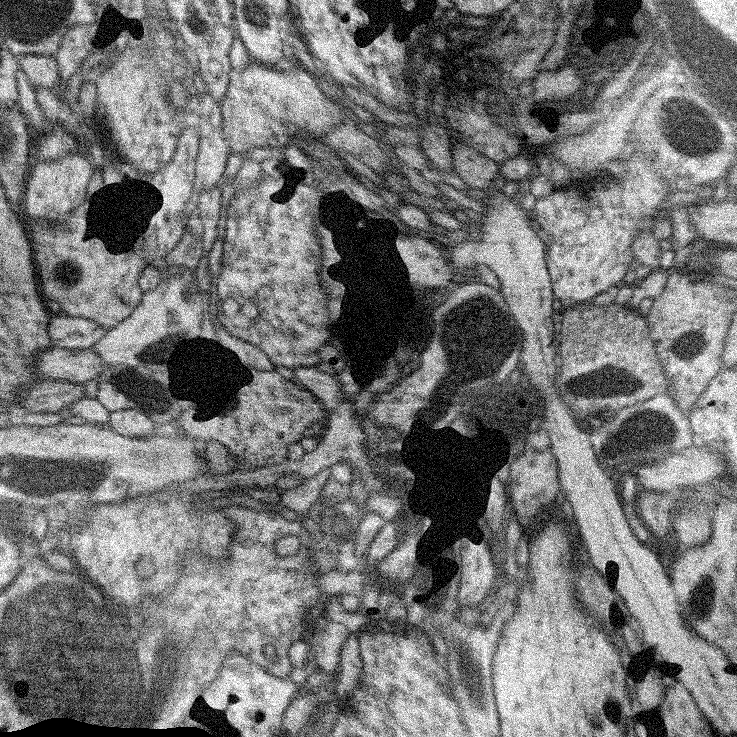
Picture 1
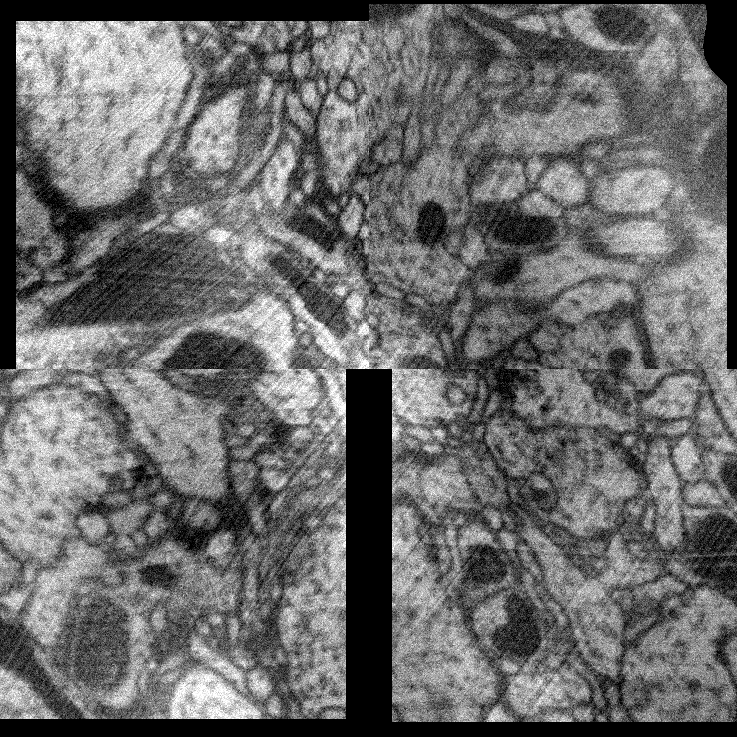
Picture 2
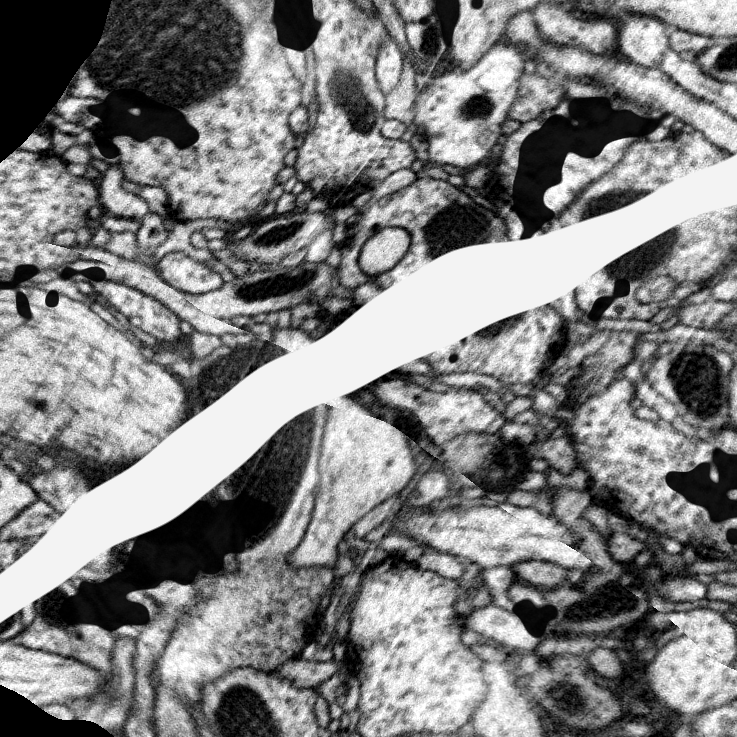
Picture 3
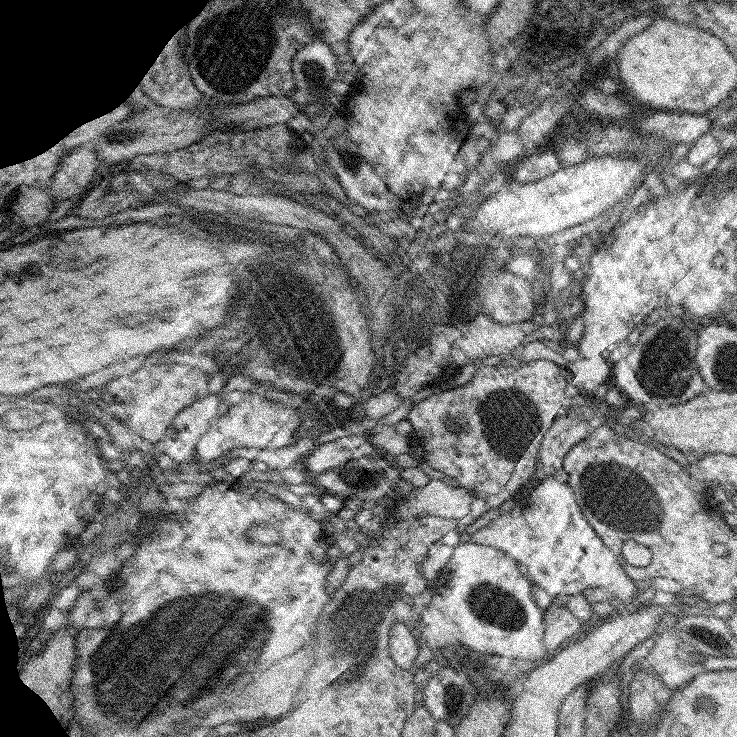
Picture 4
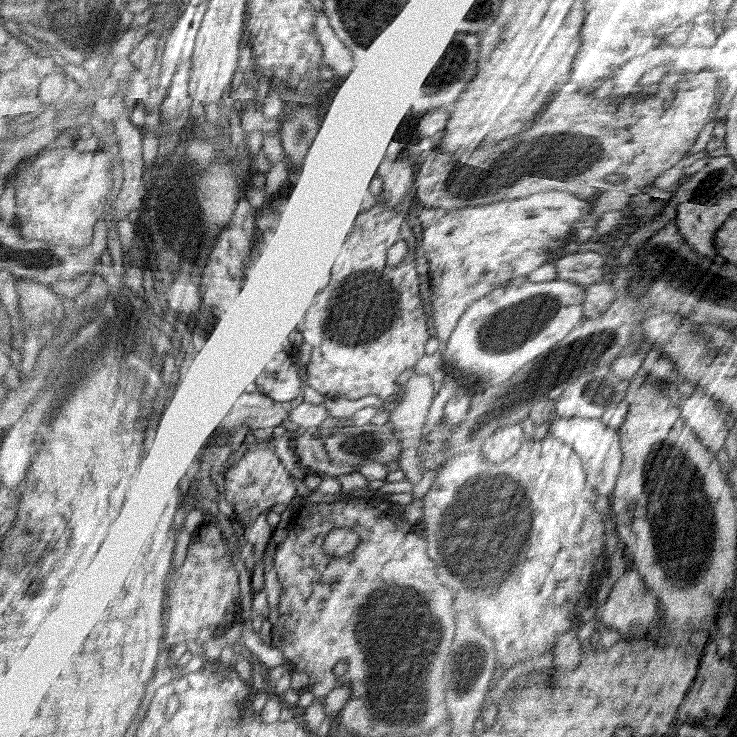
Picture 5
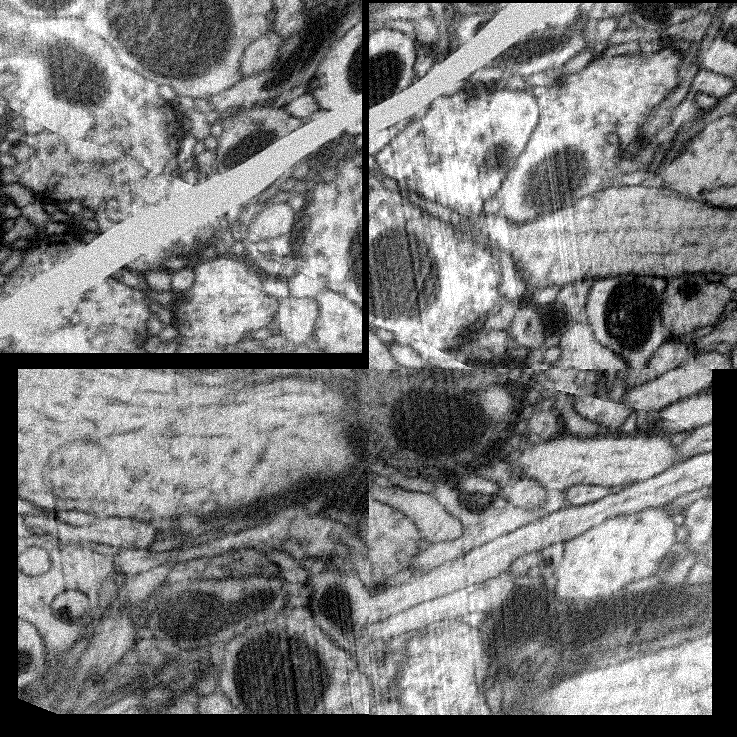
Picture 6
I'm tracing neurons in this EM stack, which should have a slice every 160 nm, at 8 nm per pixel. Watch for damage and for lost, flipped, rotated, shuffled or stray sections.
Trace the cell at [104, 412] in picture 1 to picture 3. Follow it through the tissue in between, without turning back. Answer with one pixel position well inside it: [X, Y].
[413, 7]

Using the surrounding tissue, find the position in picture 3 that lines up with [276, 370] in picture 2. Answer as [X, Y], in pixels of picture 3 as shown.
[423, 414]

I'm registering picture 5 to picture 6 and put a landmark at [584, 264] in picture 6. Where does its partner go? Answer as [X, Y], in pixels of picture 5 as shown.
[462, 115]

